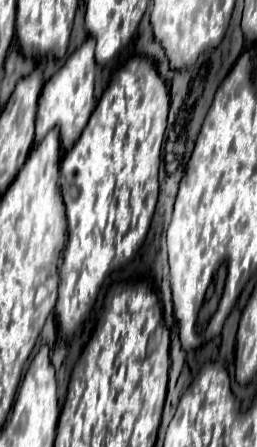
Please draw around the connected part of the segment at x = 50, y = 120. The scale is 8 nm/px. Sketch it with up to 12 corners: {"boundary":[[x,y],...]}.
{"boundary":[[94,40],[46,82],[34,146],[70,150],[96,108]]}

